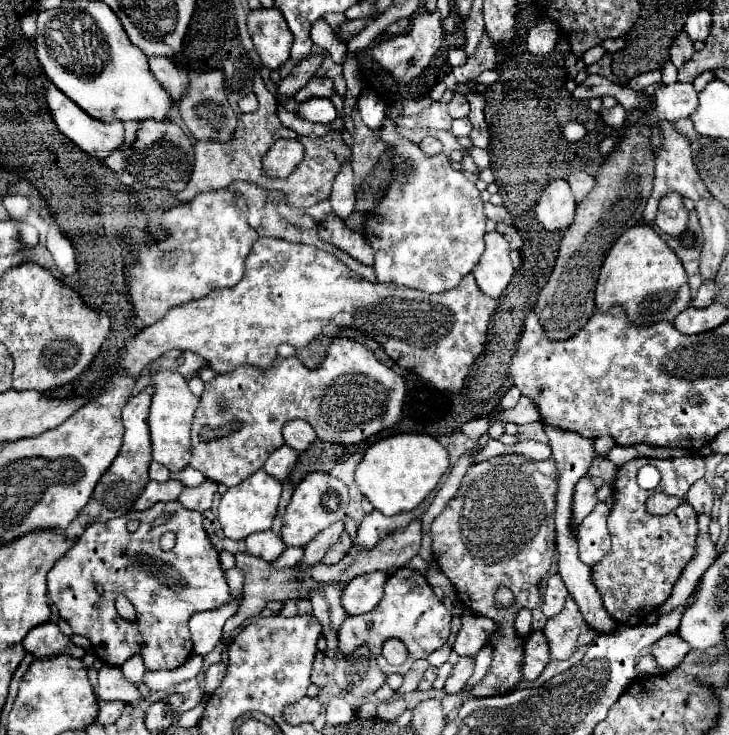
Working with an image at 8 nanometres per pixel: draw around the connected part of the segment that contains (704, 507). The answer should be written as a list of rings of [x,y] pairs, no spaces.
[[[701,478],[697,480],[691,490],[687,492],[687,500],[689,504],[699,512],[699,514],[707,514],[711,512],[711,506],[713,506],[713,490],[711,486]]]

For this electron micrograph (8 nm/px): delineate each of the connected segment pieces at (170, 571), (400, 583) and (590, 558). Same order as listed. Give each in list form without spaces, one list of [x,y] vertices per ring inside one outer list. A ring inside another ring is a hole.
[[[177,500],[175,502],[157,502],[143,512],[129,510],[127,514],[123,514],[119,518],[111,518],[107,522],[95,522],[95,524],[87,526],[83,536],[75,542],[75,546],[63,558],[59,558],[57,564],[49,570],[47,590],[49,590],[49,598],[59,608],[59,616],[73,628],[73,634],[79,634],[79,636],[85,636],[91,640],[95,654],[101,662],[105,662],[109,666],[123,666],[133,654],[141,654],[145,660],[147,672],[175,670],[181,664],[185,664],[185,660],[193,654],[189,618],[197,610],[213,610],[213,608],[225,604],[225,600],[229,600],[225,574],[219,564],[219,552],[209,542],[209,536],[203,530],[201,514],[183,508]],[[163,512],[169,512],[171,520],[163,526],[153,526],[155,518]],[[133,518],[141,522],[137,532],[127,530],[127,522]],[[169,530],[177,534],[177,542],[175,542],[173,550],[163,552],[159,546],[159,540]],[[95,582],[99,582],[103,586],[101,594],[95,590]],[[119,594],[125,594],[131,600],[131,604],[135,606],[137,618],[139,618],[137,626],[119,618],[119,614],[115,610],[115,598]]]
[[[399,568],[389,576],[389,580],[385,584],[385,596],[373,612],[367,612],[361,616],[349,616],[341,624],[341,628],[339,628],[339,654],[353,656],[359,648],[365,646],[371,652],[371,656],[377,660],[377,664],[385,676],[407,674],[413,664],[391,666],[381,656],[383,638],[403,640],[409,650],[409,660],[419,660],[419,658],[427,658],[431,652],[441,648],[449,638],[449,630],[451,630],[451,612],[433,594],[425,576],[417,570],[411,570],[411,568]]]
[[[599,502],[597,508],[579,524],[579,556],[587,566],[597,564],[611,548],[611,538],[607,532],[607,516],[609,506]]]

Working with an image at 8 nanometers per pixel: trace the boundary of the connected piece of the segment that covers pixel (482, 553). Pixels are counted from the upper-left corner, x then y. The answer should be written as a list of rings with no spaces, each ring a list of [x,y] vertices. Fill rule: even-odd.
[[[519,454],[497,456],[479,464],[473,464],[455,498],[447,502],[445,510],[433,520],[431,524],[431,538],[433,538],[433,554],[441,572],[455,584],[459,592],[459,600],[479,616],[487,616],[497,620],[499,630],[493,636],[495,644],[495,658],[487,672],[487,676],[475,684],[473,696],[495,696],[501,692],[509,692],[521,680],[521,660],[523,660],[523,642],[519,640],[513,628],[513,616],[519,608],[533,610],[539,604],[539,586],[541,580],[547,576],[553,556],[555,556],[555,496],[557,496],[557,466],[549,460],[529,460]],[[499,586],[505,586],[513,592],[513,604],[505,610],[497,608],[495,594]]]

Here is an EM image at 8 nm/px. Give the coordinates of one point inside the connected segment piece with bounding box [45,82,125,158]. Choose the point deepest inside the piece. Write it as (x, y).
(98, 138)

